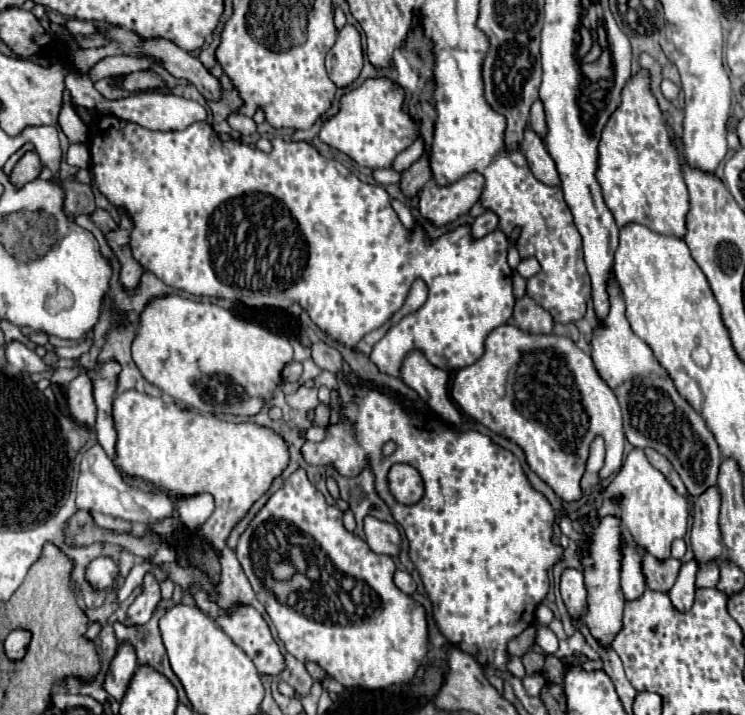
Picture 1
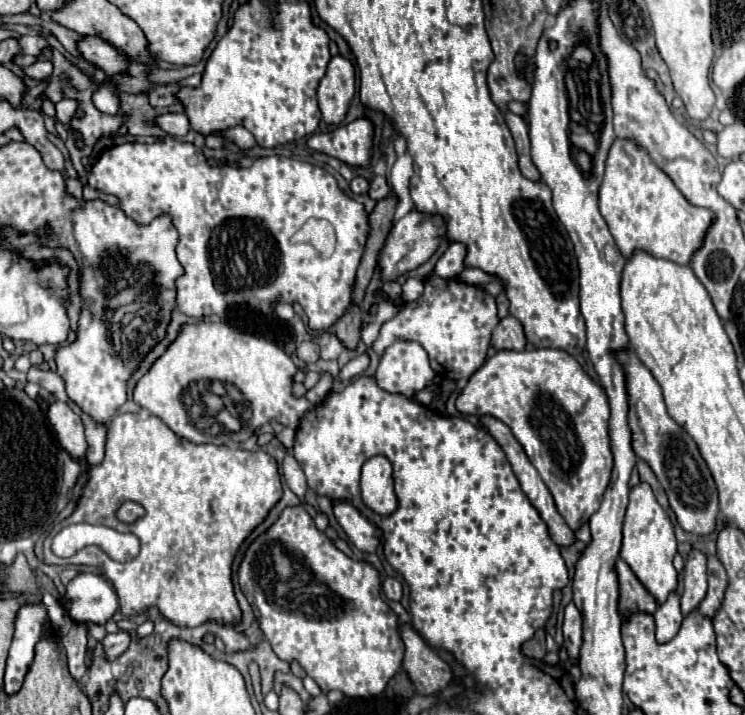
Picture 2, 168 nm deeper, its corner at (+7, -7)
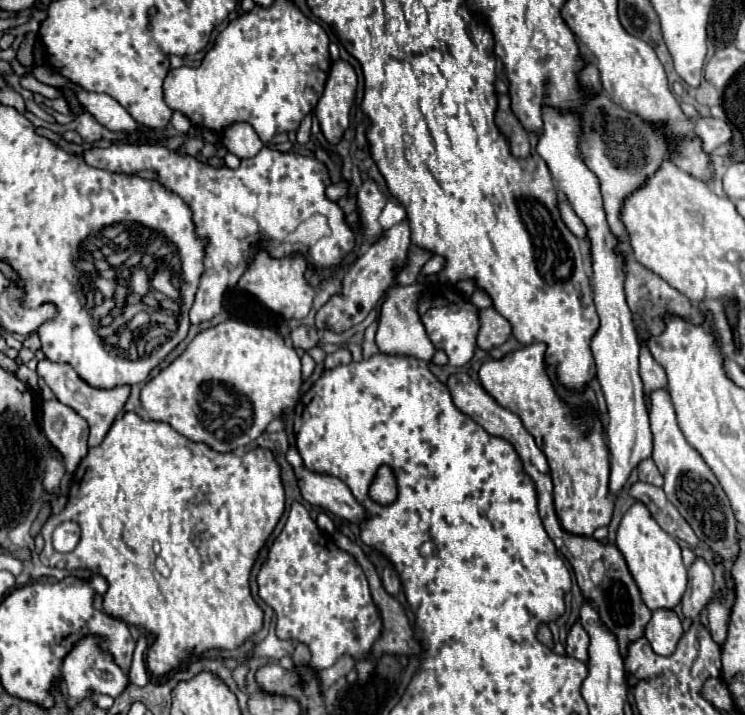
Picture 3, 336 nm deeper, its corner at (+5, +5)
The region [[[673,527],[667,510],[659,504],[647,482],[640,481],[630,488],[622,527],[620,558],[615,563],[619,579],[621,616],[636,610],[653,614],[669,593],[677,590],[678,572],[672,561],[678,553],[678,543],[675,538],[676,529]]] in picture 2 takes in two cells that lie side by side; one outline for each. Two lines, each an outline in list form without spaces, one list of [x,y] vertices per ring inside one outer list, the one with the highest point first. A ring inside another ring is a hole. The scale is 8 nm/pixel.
[[[640,481],[630,488],[622,527],[620,557],[629,564],[635,576],[653,594],[658,604],[663,603],[669,593],[676,591],[678,587],[678,572],[672,563],[678,553],[676,529],[673,527],[667,510],[659,504],[647,482]]]
[[[620,557],[615,563],[615,568],[617,579],[619,579],[619,613],[621,616],[636,610],[651,614],[656,612],[659,606],[657,600],[635,576],[629,564]]]

